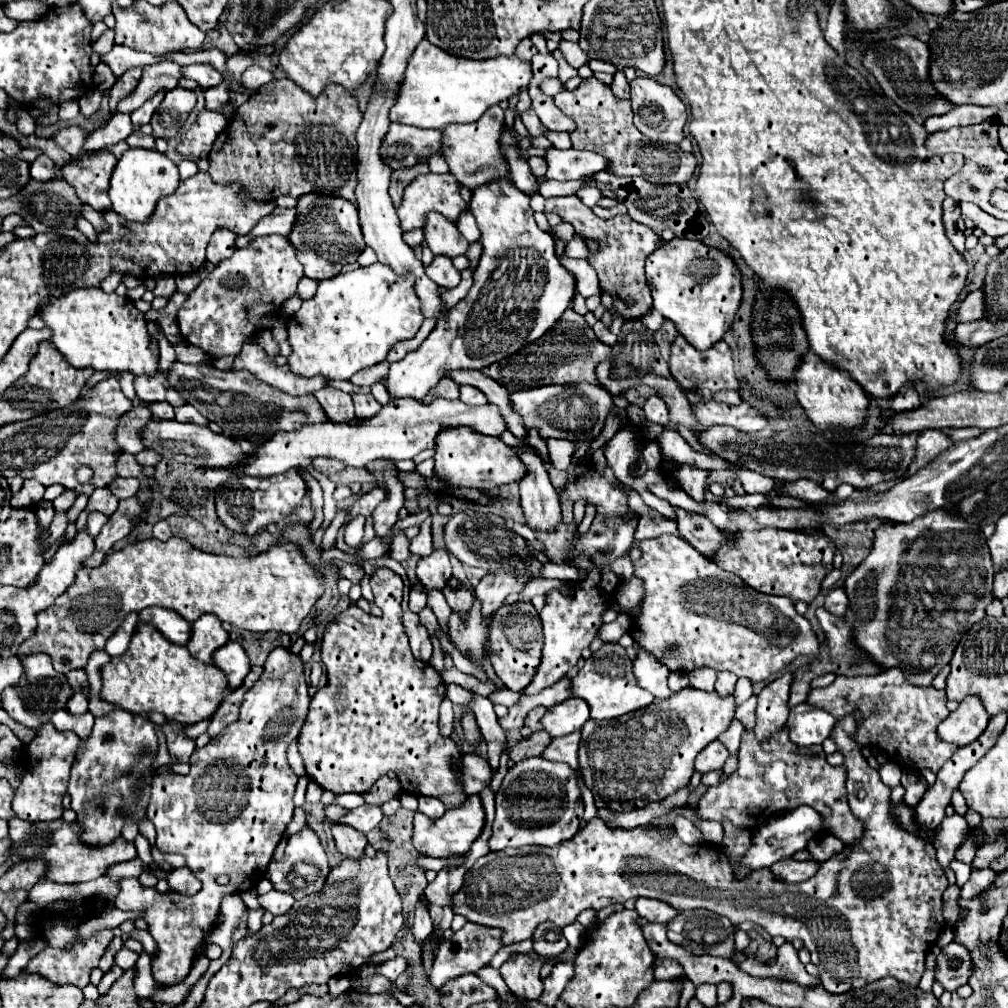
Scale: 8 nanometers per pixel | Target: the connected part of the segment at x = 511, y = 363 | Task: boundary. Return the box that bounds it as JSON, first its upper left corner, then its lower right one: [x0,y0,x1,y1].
[482,310,612,392]

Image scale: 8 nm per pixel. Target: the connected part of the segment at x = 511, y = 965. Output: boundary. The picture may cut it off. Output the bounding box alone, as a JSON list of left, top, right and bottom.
[500,946,576,1000]

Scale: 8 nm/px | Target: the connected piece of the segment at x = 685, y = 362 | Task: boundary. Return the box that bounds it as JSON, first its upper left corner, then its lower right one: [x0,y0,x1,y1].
[670,334,742,400]

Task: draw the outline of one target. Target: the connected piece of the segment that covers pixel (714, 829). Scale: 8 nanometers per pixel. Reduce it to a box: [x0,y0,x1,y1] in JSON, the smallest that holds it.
[694,820,724,844]

